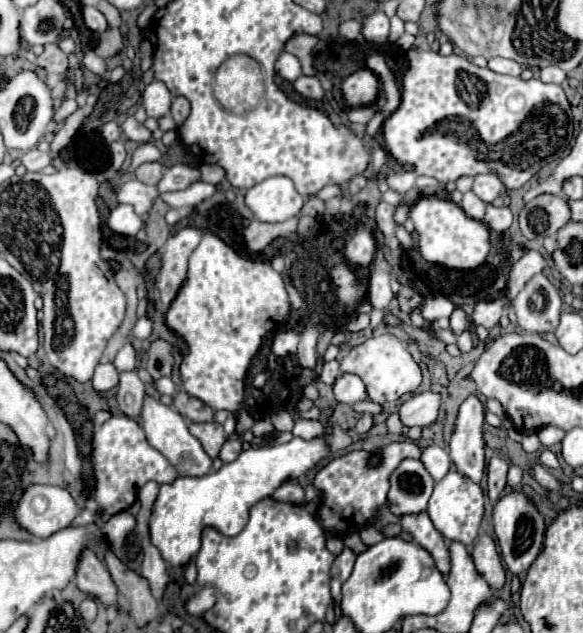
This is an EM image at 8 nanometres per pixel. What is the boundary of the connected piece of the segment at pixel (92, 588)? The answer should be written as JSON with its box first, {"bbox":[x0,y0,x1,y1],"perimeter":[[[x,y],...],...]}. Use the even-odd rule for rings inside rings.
{"bbox":[75,549,119,609],"perimeter":[[[89,549],[83,551],[81,563],[77,567],[75,583],[87,595],[99,599],[107,609],[119,605],[119,601],[117,601],[117,587],[115,587],[111,575],[109,575],[105,563]]]}

